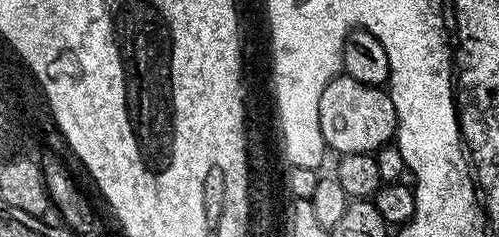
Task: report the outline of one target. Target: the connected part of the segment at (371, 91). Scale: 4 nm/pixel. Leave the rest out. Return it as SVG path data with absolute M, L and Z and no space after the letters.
M345 74L334 76L324 86L318 103L318 121L323 145L342 156L379 152L398 135L396 106L389 91L385 87L368 86Z

